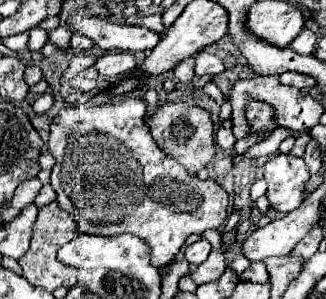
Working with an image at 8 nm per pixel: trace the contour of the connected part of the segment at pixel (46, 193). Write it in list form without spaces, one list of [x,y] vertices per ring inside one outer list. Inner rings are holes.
[[[44,185],[44,187],[40,189],[40,193],[36,195],[36,199],[34,199],[34,205],[38,205],[38,209],[42,209],[44,205],[52,203],[54,199],[56,199],[56,193],[54,193],[54,189],[52,189],[50,185]]]

